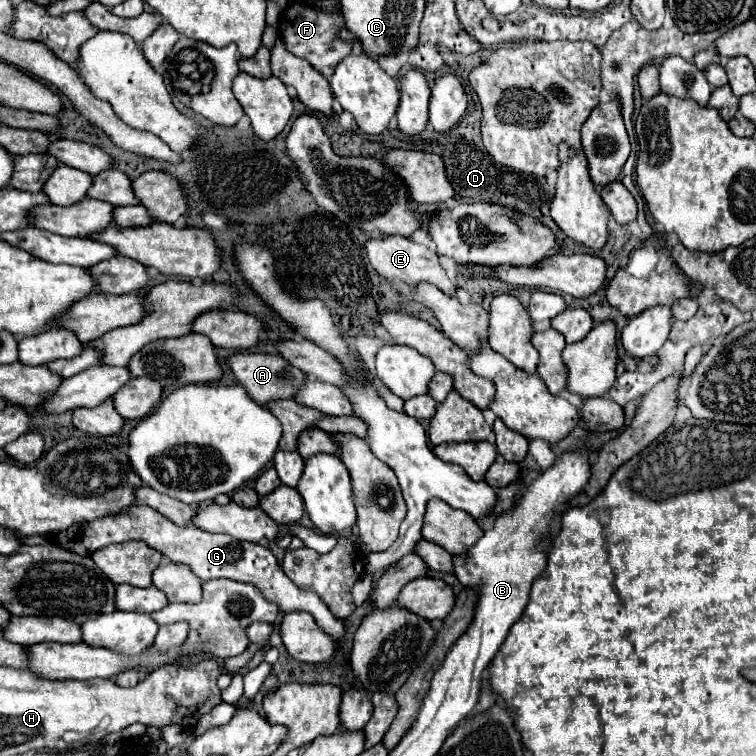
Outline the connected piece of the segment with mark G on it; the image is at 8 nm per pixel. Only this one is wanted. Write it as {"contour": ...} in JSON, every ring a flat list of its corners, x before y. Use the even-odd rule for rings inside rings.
{"contour":[[136,503,130,505,128,509,118,511,118,513,110,513,106,517,68,527,66,531,52,533,52,541,58,547,62,547,66,551,72,551,72,553,78,553,82,557,90,557,96,549,102,549,106,545,120,543,120,541,134,541,134,539,144,541,148,547,156,549,158,553,168,557,172,563,188,565,196,573,196,577,200,577,200,581,232,579,232,581,240,581,240,583,252,583,252,585,256,585,256,589,260,589,260,593,268,601,276,603,280,611,284,611,284,613,294,611,294,609,308,611,314,617,314,621,318,623,318,627,336,641,338,651,342,653,342,641,344,641,344,635,346,635,344,621,334,617,330,613,328,605,324,605,324,601,320,601,320,597,316,597,316,593,312,593,308,589,298,589,298,585,294,585,284,575,284,571,278,565,272,551,264,545,238,541,238,539,228,537,228,535,208,533,208,531,202,531,194,525,178,527,170,519,166,519,164,515,154,511,152,507,136,505]]}

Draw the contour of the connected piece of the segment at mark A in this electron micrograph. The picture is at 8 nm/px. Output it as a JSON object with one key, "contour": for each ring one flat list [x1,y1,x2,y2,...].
{"contour":[[234,353,226,359,228,367,232,369,236,381,248,391,248,395,258,403,258,405,266,405,272,399,292,399,296,395,296,391,300,389,300,385,304,385,306,375,292,367,284,357,280,355,262,355,262,353]]}

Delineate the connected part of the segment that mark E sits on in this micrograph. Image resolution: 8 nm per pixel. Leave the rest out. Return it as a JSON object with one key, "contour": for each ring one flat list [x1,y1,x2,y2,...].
{"contour":[[390,235,390,237,382,237,382,239,368,239,366,241,366,253,368,253,368,259,372,263,372,267,386,279,390,281,398,281,398,283,404,283,404,285,418,285,420,281,426,281,426,283,432,283,436,287,440,287,444,293,448,295,456,295,456,287,452,285,452,281,448,279,446,271,440,267,440,261,438,261,438,255,436,251,428,249,426,245,420,245,420,243,414,243,412,239,408,237,400,237,400,235]]}

